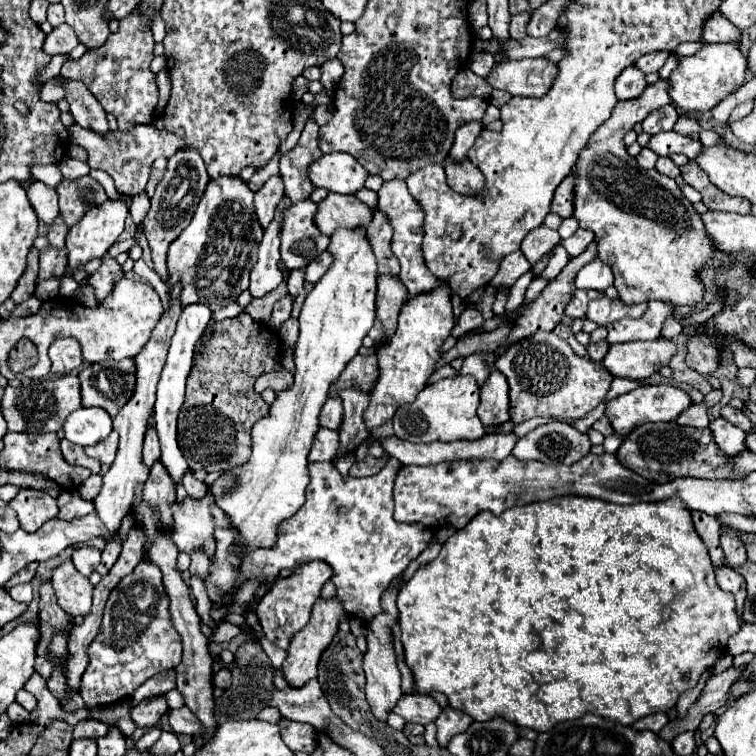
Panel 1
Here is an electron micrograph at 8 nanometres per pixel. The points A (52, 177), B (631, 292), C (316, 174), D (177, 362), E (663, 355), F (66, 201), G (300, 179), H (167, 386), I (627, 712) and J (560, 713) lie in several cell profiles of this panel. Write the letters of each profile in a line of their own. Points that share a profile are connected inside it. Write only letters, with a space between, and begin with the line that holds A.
A
B
C
D H
E
F
G
I J

